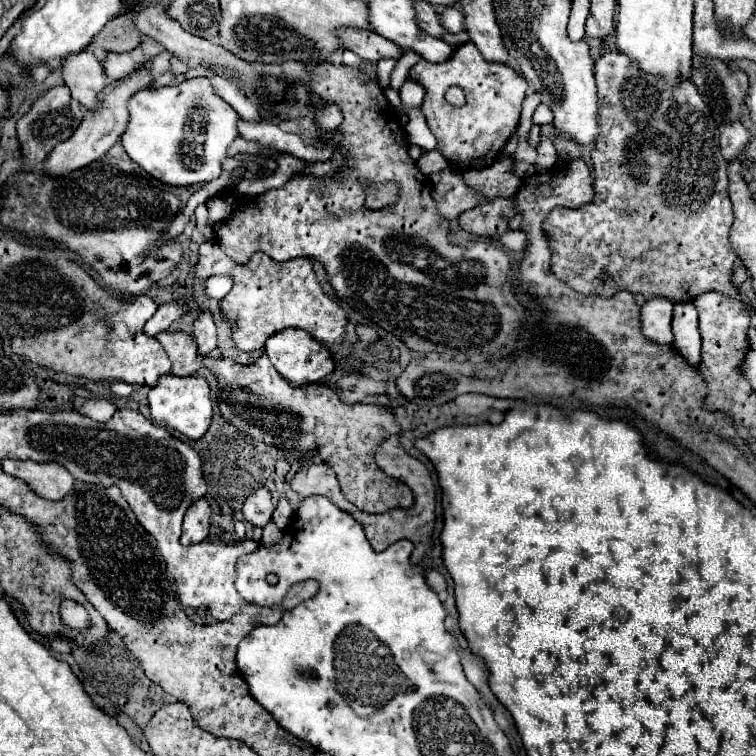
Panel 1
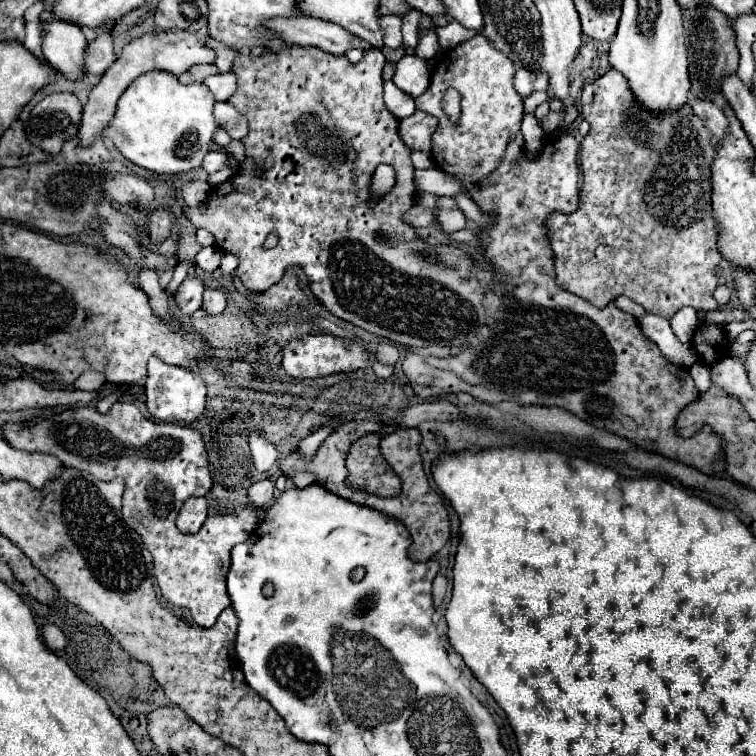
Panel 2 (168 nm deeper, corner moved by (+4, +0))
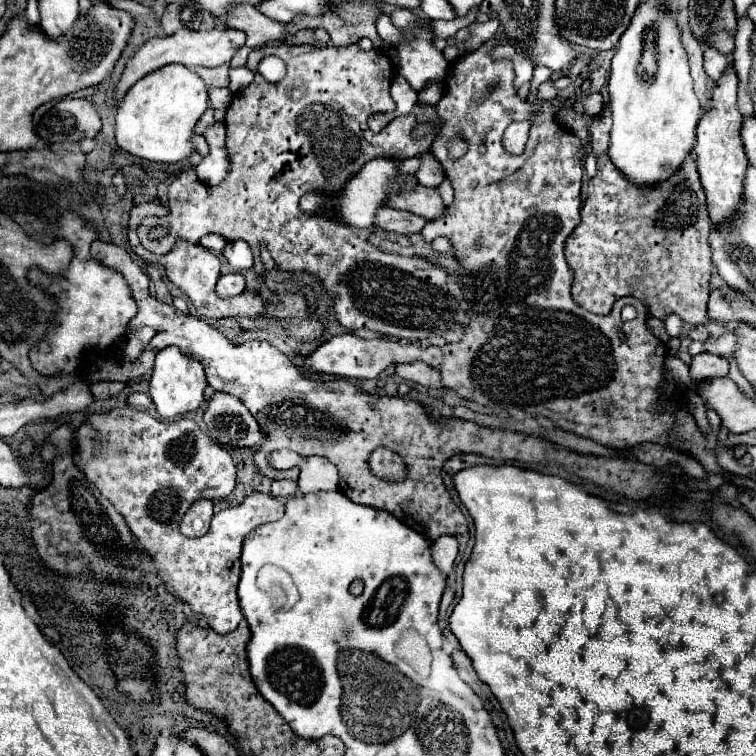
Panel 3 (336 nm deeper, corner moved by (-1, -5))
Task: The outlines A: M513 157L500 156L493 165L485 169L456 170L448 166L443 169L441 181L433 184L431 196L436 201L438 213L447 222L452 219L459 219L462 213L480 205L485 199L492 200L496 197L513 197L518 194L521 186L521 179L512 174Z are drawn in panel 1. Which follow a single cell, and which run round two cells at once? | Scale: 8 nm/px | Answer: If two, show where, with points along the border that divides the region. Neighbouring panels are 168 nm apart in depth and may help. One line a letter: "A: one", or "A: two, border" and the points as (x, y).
A: two, border (463, 171), (464, 180), (469, 185), (474, 186), (486, 198)

